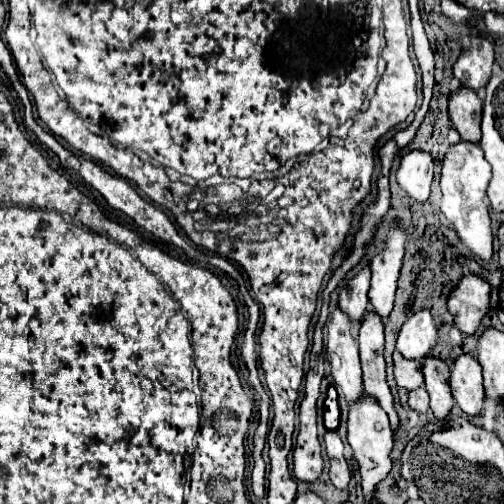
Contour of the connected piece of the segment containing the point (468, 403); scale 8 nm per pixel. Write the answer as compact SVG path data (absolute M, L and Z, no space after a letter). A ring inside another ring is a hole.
M469 354L459 356L453 364L449 384L451 384L451 394L457 402L457 406L467 416L477 416L481 412L481 406L485 400L479 362Z

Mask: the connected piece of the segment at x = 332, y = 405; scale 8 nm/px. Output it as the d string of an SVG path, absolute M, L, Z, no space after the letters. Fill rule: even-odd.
M332 400L327 403L323 414L324 426L330 430L336 430L340 424L340 409L337 400Z

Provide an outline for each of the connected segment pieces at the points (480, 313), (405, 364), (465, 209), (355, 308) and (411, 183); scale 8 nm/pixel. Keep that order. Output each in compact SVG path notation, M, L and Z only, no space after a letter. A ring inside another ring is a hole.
M475 274L463 276L459 286L451 292L447 306L455 320L455 326L463 334L475 334L483 322L483 318L489 314L489 294L491 286Z
M397 350L393 352L395 362L395 382L399 388L405 390L417 390L423 386L423 374L421 374L421 360L407 360Z
M459 142L451 146L443 158L440 186L443 190L441 212L447 222L455 230L457 238L479 258L483 266L493 262L493 232L491 232L491 216L487 206L487 186L491 180L491 166L479 144Z
M367 266L339 294L339 308L347 314L347 318L351 322L361 322L365 312L367 312L367 306L369 306L369 298L367 298L369 278L371 278L371 270Z
M405 152L397 170L397 182L419 204L427 202L431 190L431 184L423 184L423 178L433 178L433 158L427 152Z

